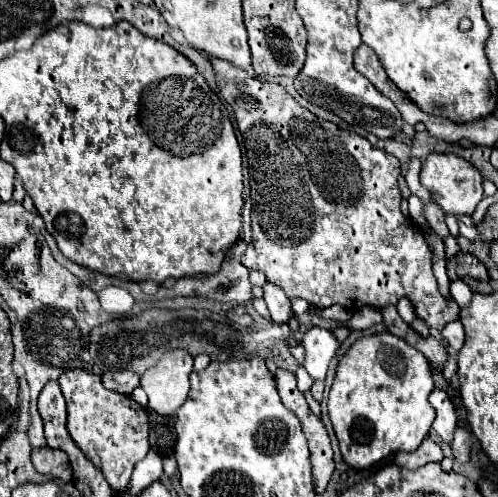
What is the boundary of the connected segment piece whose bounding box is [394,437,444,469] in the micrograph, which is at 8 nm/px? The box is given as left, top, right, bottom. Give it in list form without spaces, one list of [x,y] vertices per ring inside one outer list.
[[[426,437],[422,441],[422,445],[412,451],[412,453],[396,453],[394,455],[394,463],[400,465],[400,467],[406,467],[406,469],[418,469],[430,461],[442,461],[442,449],[430,439]]]

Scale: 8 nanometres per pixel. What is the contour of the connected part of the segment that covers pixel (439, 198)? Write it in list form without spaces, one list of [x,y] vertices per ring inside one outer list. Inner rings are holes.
[[[432,153],[424,161],[424,169],[420,173],[422,185],[430,191],[432,199],[442,207],[444,213],[452,215],[472,215],[482,195],[482,175],[480,171],[468,163],[466,159],[454,153]]]

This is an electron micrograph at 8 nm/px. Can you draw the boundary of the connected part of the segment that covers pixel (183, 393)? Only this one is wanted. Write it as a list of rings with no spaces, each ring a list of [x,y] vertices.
[[[170,349],[150,367],[140,385],[150,399],[150,407],[160,415],[172,415],[188,397],[188,375],[192,373],[192,355],[184,349]]]

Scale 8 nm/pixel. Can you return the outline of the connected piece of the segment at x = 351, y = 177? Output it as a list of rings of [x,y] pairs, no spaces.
[[[208,57],[212,67],[214,67],[214,75],[216,75],[216,85],[218,85],[218,91],[222,95],[222,99],[232,105],[234,109],[234,115],[236,115],[236,123],[238,123],[238,129],[240,129],[240,135],[242,135],[242,141],[244,141],[244,147],[246,147],[246,157],[248,157],[248,167],[250,167],[250,187],[252,187],[252,241],[246,249],[246,253],[242,255],[242,263],[248,267],[248,269],[258,269],[262,271],[270,283],[278,285],[290,299],[294,297],[302,297],[306,299],[312,307],[330,307],[330,305],[342,305],[346,307],[346,311],[350,313],[356,313],[360,311],[362,307],[376,307],[376,309],[382,309],[386,305],[396,305],[400,297],[408,297],[414,305],[414,311],[418,317],[422,317],[428,327],[432,329],[442,329],[446,323],[454,321],[454,317],[458,319],[460,315],[460,309],[456,303],[446,303],[444,297],[440,295],[438,287],[436,287],[436,279],[434,279],[434,273],[432,273],[432,251],[424,239],[424,231],[422,227],[418,227],[410,217],[402,215],[400,211],[400,201],[402,201],[402,195],[400,195],[400,189],[398,189],[398,177],[400,177],[400,161],[370,145],[370,141],[366,137],[360,137],[358,133],[350,131],[350,129],[342,129],[338,127],[334,121],[330,119],[322,119],[322,117],[316,117],[314,113],[310,113],[308,109],[300,107],[288,93],[282,85],[278,83],[270,83],[270,81],[260,81],[258,77],[250,77],[246,71],[234,67],[232,63],[228,61],[222,61],[222,59],[216,59],[216,57]]]

